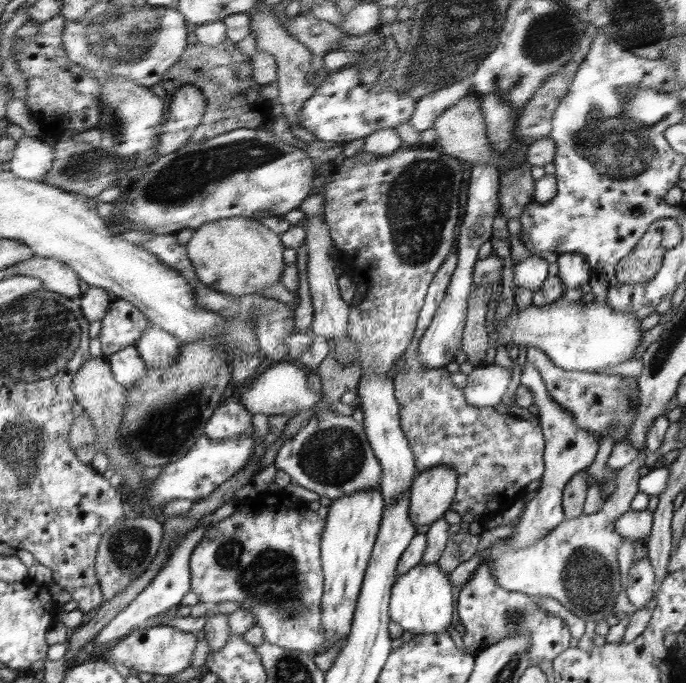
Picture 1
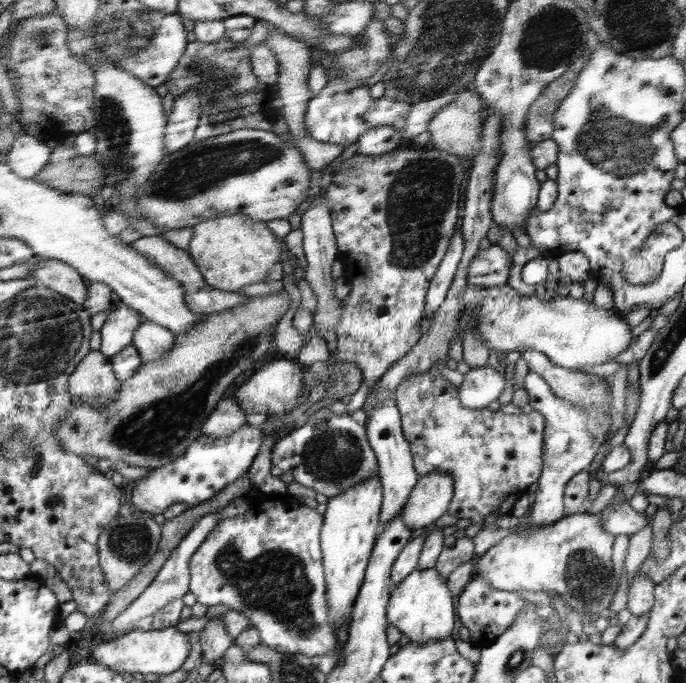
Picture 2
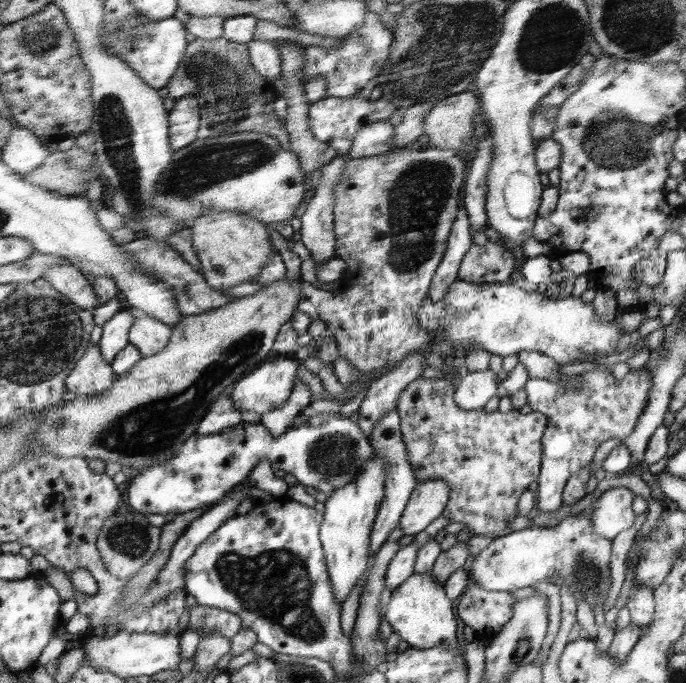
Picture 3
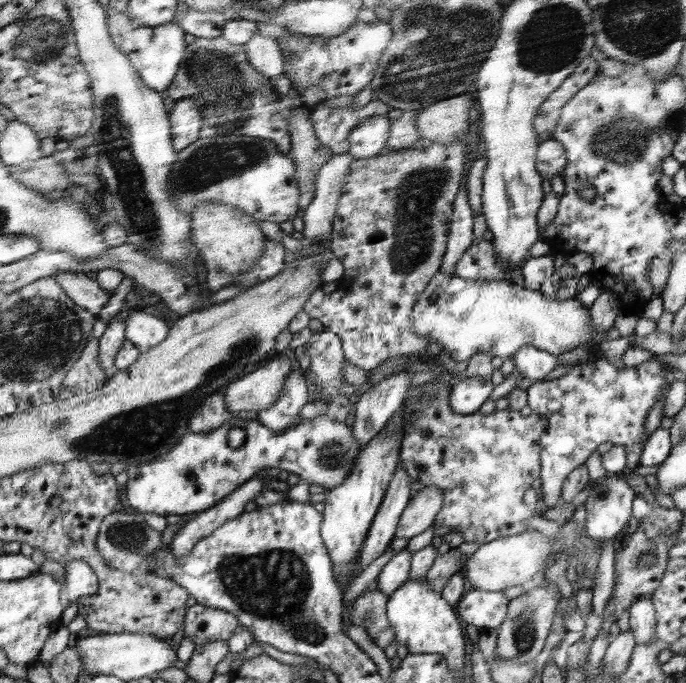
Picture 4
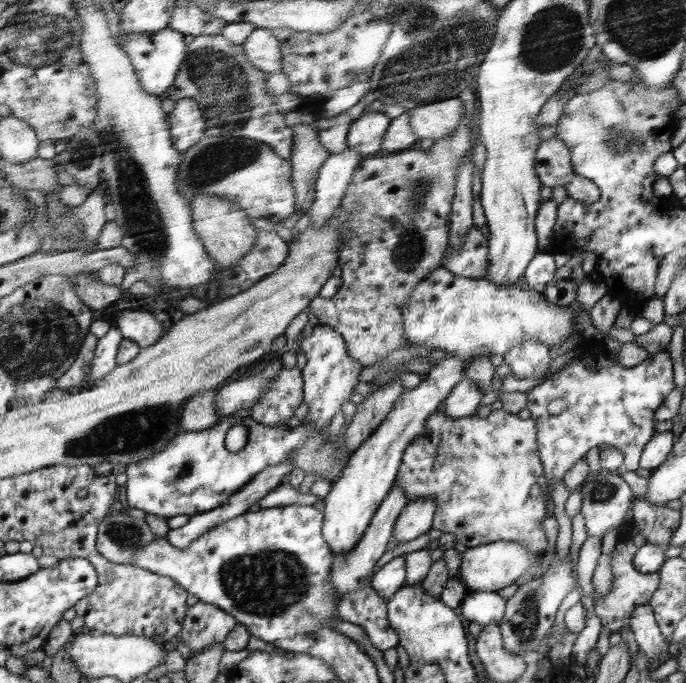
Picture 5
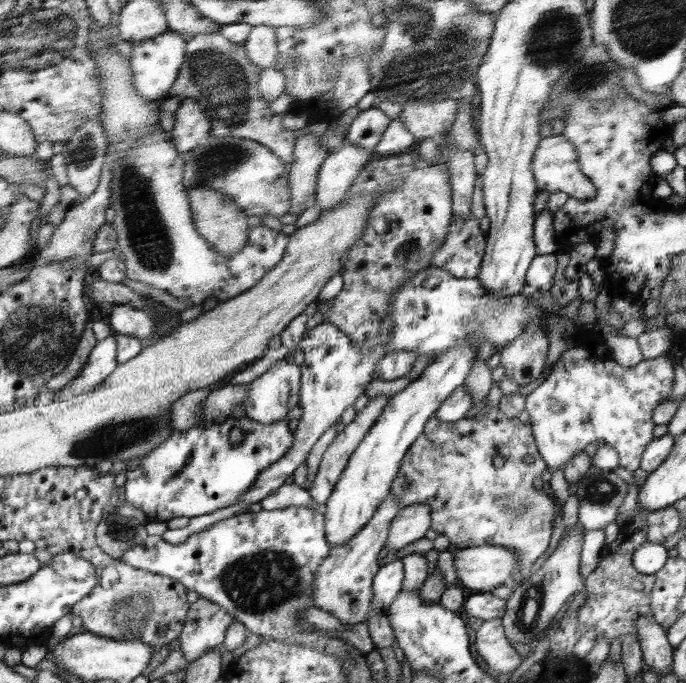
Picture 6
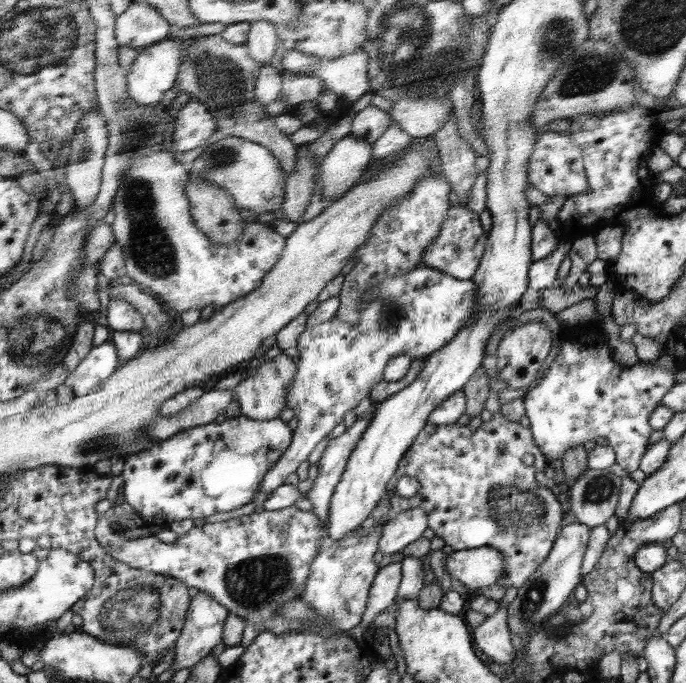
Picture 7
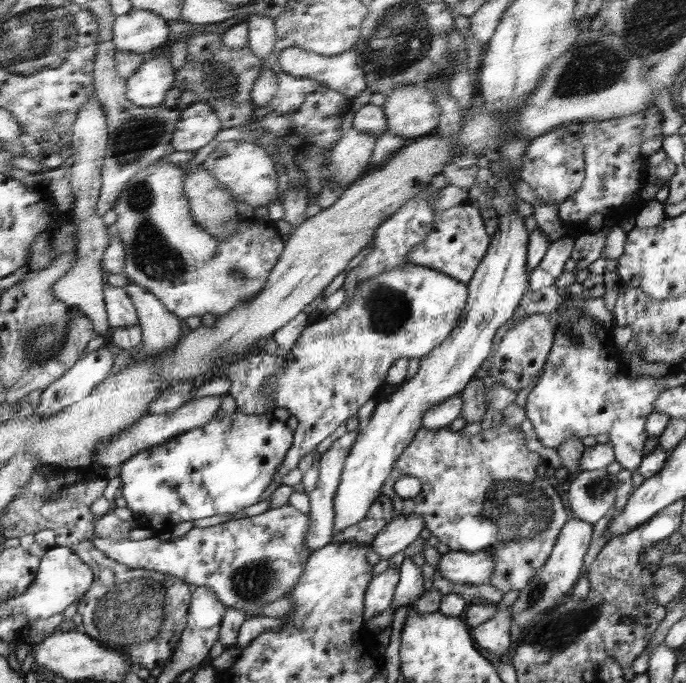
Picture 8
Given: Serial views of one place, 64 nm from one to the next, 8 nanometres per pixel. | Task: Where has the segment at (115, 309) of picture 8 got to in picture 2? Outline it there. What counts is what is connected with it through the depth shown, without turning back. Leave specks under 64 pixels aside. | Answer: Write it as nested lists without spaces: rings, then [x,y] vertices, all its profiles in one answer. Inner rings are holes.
[[[147,319],[134,330],[133,345],[138,349],[143,362],[162,358],[172,350],[174,343],[174,333]]]

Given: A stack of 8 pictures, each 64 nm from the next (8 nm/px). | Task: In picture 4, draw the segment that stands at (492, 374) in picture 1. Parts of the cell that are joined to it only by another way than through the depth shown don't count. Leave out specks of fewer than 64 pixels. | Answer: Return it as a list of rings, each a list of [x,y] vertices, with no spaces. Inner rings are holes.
[[[463,376],[454,382],[450,390],[450,406],[460,414],[472,414],[490,399],[495,386],[491,380]]]

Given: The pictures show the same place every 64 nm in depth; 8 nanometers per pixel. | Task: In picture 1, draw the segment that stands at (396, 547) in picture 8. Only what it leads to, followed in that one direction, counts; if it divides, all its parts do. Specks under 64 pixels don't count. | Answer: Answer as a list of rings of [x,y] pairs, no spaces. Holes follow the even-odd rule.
[[[438,465],[418,472],[418,478],[414,480],[414,483],[409,488],[409,497],[411,500],[410,515],[415,527],[430,526],[438,519],[442,519],[444,513],[451,508],[457,490],[458,476],[455,468]]]

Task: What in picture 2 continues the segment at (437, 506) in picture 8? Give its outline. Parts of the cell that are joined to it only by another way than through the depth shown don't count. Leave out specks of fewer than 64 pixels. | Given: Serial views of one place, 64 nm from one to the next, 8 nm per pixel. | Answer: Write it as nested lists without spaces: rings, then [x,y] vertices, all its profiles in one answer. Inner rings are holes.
[[[430,370],[423,373],[412,373],[412,376],[402,380],[396,388],[394,394],[394,401],[399,407],[399,412],[402,414],[402,427],[404,436],[411,443],[411,451],[414,453],[414,465],[416,472],[419,476],[424,476],[425,474],[430,474],[431,472],[445,472],[448,473],[455,480],[455,494],[454,498],[451,500],[450,509],[448,513],[452,513],[457,520],[460,518],[470,518],[471,524],[480,526],[481,530],[485,529],[496,529],[496,520],[504,514],[510,514],[514,502],[526,493],[526,488],[532,484],[532,482],[537,482],[538,477],[543,472],[543,467],[545,465],[544,461],[544,447],[546,446],[546,438],[543,436],[544,430],[546,430],[546,420],[543,413],[538,411],[532,411],[529,414],[505,414],[501,410],[492,411],[486,408],[471,409],[466,408],[460,398],[458,398],[458,388],[452,385],[438,370]]]

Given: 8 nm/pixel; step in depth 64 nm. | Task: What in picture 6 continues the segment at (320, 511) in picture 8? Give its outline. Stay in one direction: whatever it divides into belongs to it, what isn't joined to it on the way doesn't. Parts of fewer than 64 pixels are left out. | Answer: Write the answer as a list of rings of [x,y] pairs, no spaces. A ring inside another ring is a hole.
[[[384,394],[384,396],[376,396],[375,398],[369,398],[368,404],[362,408],[362,410],[356,413],[356,416],[350,424],[346,425],[344,430],[339,432],[323,454],[322,460],[319,463],[319,469],[314,478],[314,481],[309,488],[310,496],[313,498],[319,506],[325,504],[330,494],[332,494],[334,485],[338,482],[350,455],[356,450],[356,447],[362,442],[362,439],[368,434],[371,426],[376,424],[378,418],[382,414],[383,408],[388,401],[392,399],[392,394]]]

